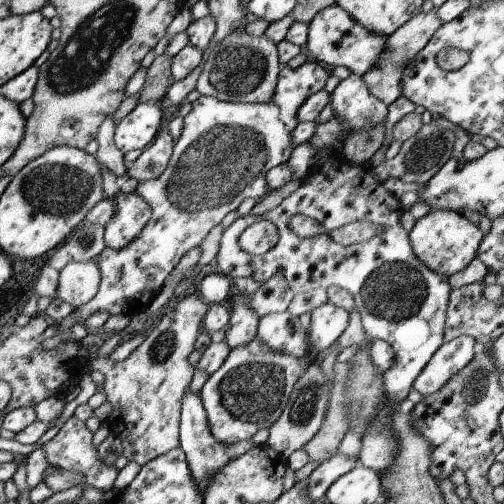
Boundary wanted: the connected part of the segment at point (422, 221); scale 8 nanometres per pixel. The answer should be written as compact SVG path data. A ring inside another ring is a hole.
M430 209L428 214L418 218L408 232L409 244L417 260L427 266L427 270L441 274L445 278L463 270L476 256L483 238L479 227L473 226L461 213L449 210Z

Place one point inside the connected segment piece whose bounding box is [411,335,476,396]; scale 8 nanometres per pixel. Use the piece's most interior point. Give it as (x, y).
(451, 356)

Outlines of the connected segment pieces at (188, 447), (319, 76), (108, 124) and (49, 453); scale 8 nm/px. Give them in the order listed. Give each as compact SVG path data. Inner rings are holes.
M185 392L181 399L180 408L180 422L178 424L178 441L179 448L185 455L185 462L187 462L187 468L189 468L189 474L193 478L193 482L197 484L199 492L203 495L209 480L213 478L213 474L223 468L231 460L235 460L243 452L247 452L253 446L251 440L245 440L245 442L233 442L233 444L219 444L209 430L209 426L206 420L206 414L203 406L201 406L201 399L197 393Z
M305 61L294 69L287 65L280 67L273 96L267 104L225 102L207 95L199 95L196 100L190 102L191 109L182 118L181 132L177 141L173 143L165 170L153 180L137 181L137 186L132 192L143 198L149 206L150 217L147 224L141 228L137 238L121 250L105 247L95 258L100 274L98 289L89 302L75 309L76 322L83 325L87 316L97 310L103 310L108 315L123 314L128 317L148 311L165 278L169 276L173 267L177 266L183 254L193 247L198 247L207 232L219 224L227 212L235 210L242 200L253 198L259 201L268 194L270 189L265 184L265 173L271 167L289 160L294 147L291 132L298 123L297 110L308 96L323 89L328 77L327 72L315 61Z
M113 117L105 118L103 124L97 129L95 140L97 141L97 150L93 154L99 165L105 166L112 174L115 174L119 180L126 178L126 166L123 164L123 153L117 150L114 145L113 134L116 122Z
M73 416L69 417L59 431L44 443L42 449L49 466L81 474L86 484L103 492L112 488L118 470L99 460L97 449L93 446L93 434L87 429L84 422L79 422Z

